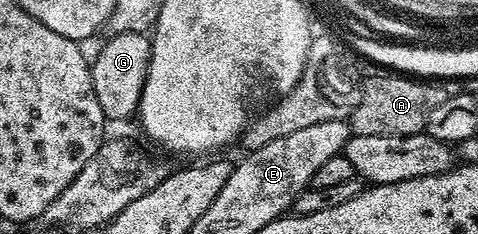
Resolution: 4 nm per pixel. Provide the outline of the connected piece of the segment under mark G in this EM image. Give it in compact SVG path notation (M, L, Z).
M112 32L90 60L94 94L105 121L128 120L137 115L152 53L151 39L143 32Z

